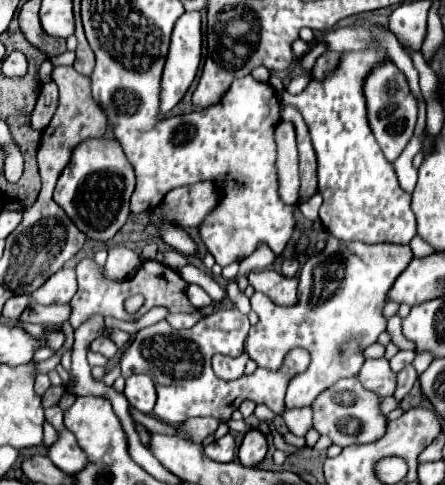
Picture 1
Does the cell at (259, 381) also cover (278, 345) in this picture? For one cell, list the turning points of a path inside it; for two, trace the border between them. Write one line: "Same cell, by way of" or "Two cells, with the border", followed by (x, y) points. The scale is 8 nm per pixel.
Two cells, with the border (259, 367), (278, 371), (283, 366), (286, 354), (290, 350), (294, 348), (305, 348), (306, 350)

